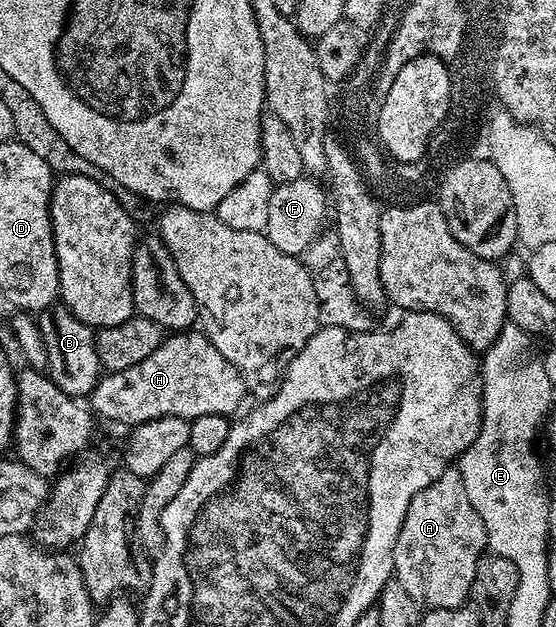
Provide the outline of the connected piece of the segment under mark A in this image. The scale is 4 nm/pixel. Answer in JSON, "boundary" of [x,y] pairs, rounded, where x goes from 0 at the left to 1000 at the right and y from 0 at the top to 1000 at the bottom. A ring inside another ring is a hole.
{"boundary":[[[813,742],[779,767],[779,774],[764,774],[736,799],[736,812],[728,818],[728,831],[721,831],[721,844],[714,850],[714,863],[707,876],[710,896],[709,922],[754,962],[755,970],[784,974],[786,971],[815,971],[831,968],[845,957],[851,914],[858,914],[858,895],[878,877],[876,852],[865,825],[858,825],[858,812],[844,799],[844,786],[836,780],[836,761],[829,761],[824,743]]]}

